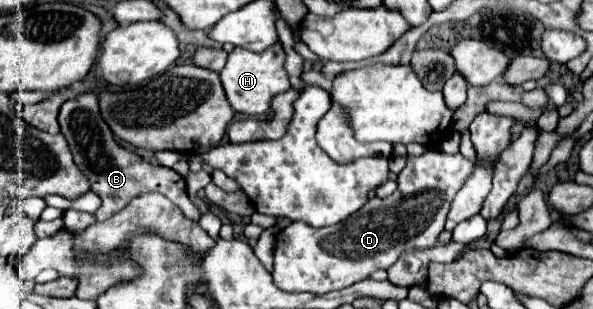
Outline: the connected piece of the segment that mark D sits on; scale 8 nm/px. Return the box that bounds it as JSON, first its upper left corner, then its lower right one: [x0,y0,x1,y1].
[272,151,474,293]

